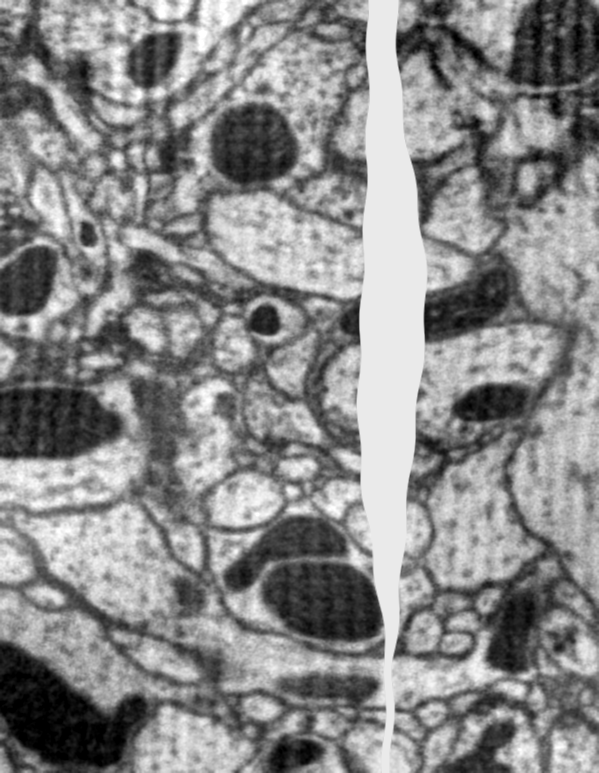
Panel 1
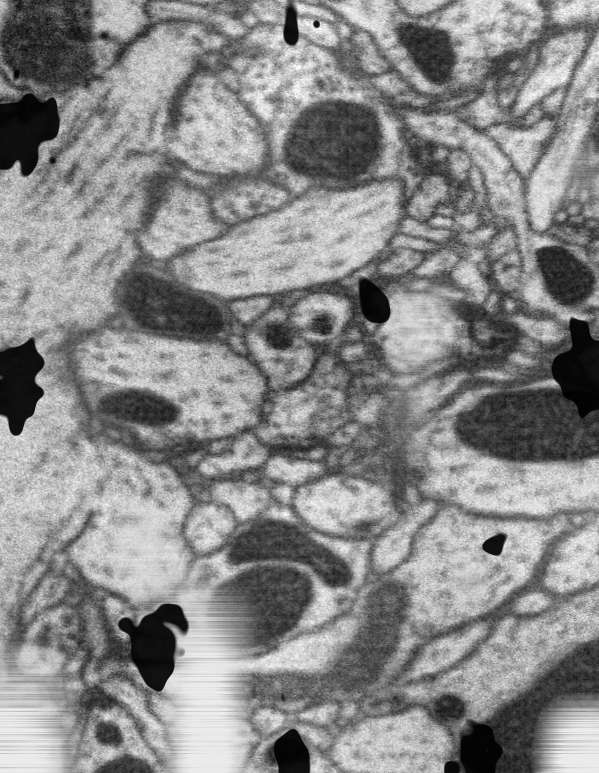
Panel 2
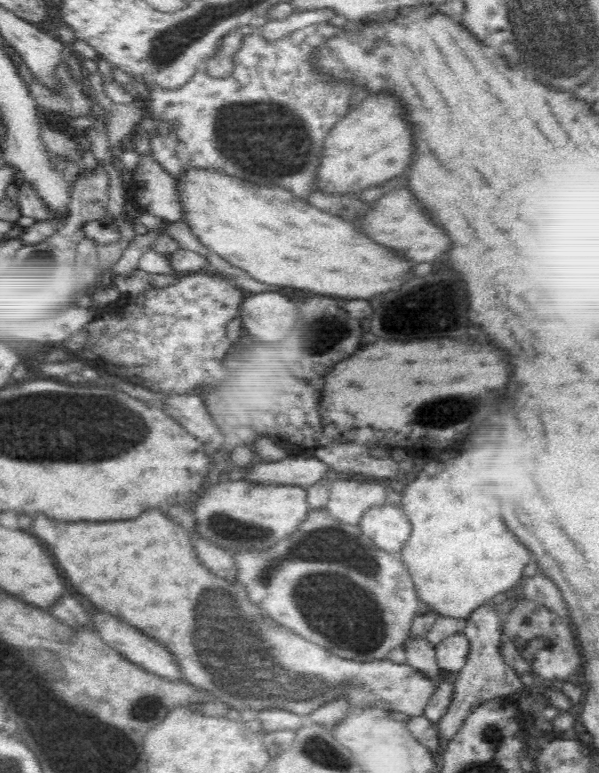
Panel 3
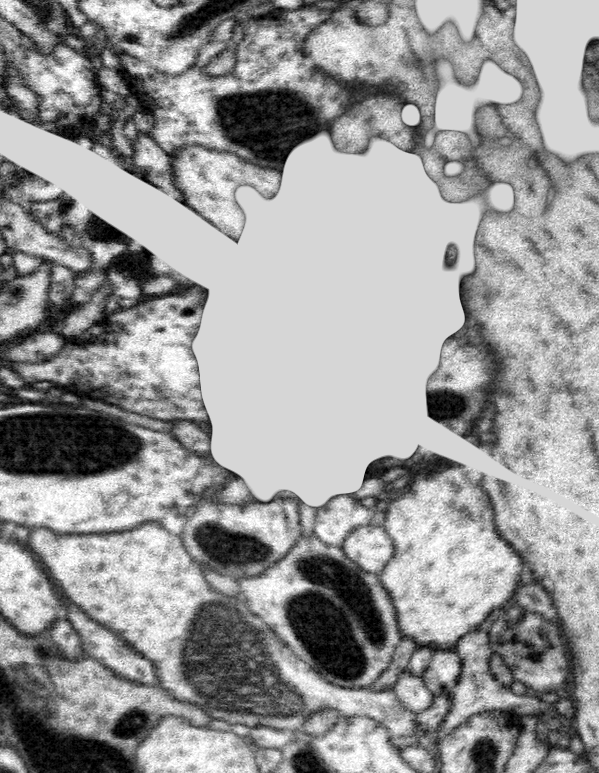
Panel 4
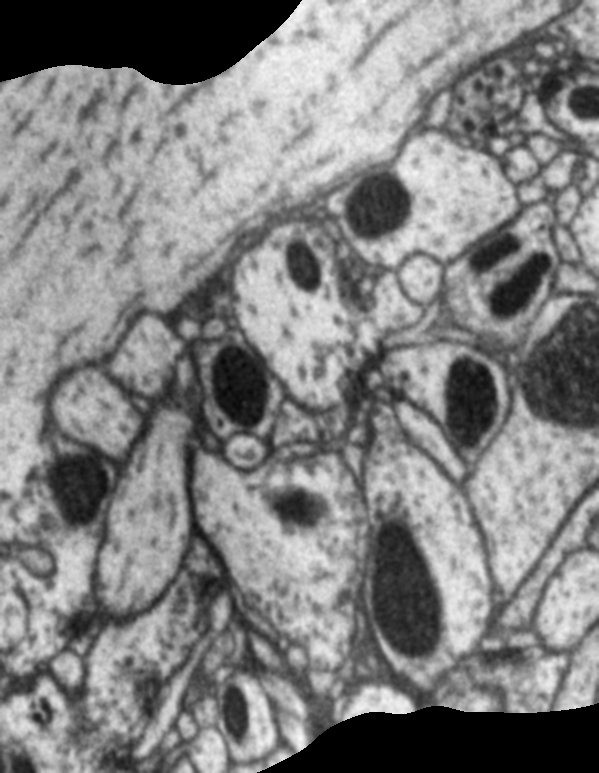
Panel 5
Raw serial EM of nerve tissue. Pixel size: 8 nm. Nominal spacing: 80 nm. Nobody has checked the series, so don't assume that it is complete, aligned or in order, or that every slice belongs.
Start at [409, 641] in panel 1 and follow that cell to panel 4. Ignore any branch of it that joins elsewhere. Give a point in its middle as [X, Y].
[411, 691]

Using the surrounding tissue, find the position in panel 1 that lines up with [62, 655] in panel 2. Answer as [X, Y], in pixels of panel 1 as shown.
[550, 655]

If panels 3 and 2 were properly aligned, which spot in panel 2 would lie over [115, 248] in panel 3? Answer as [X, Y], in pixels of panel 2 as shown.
[483, 248]

